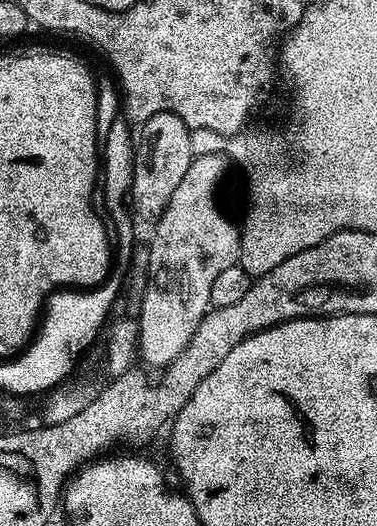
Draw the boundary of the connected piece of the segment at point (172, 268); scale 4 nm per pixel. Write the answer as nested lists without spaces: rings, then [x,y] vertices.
[[[221,151],[207,153],[206,155],[194,155],[187,173],[183,173],[183,181],[171,193],[171,201],[161,218],[156,220],[153,231],[153,240],[147,243],[149,249],[149,268],[144,276],[146,287],[141,295],[141,315],[137,319],[138,333],[137,345],[139,348],[140,362],[149,369],[164,368],[183,349],[187,349],[187,341],[195,333],[199,321],[210,310],[209,298],[211,297],[211,285],[215,277],[239,263],[241,257],[241,233],[236,222],[225,216],[221,203],[217,200],[217,194],[229,175],[231,160]]]

